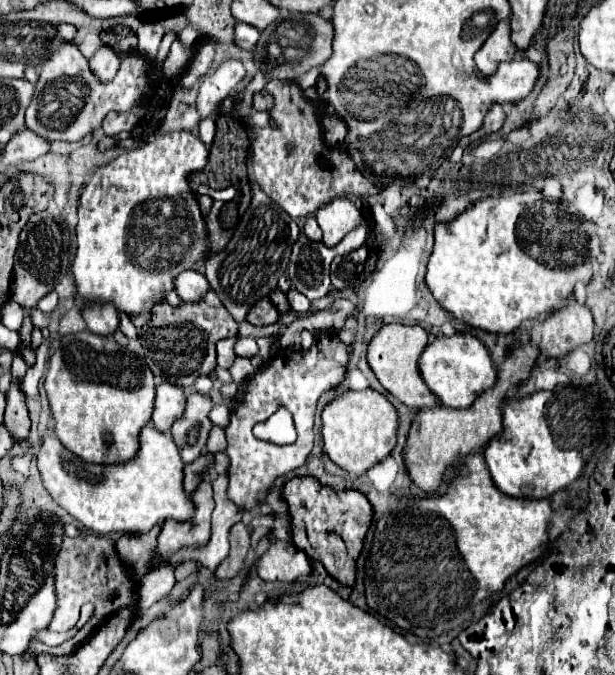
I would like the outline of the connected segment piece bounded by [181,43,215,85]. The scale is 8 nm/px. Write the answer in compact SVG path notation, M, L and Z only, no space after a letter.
M203 43L203 45L197 49L197 53L193 55L193 59L191 59L191 63L189 63L189 69L187 69L185 75L181 77L181 83L193 85L201 75L207 73L207 69L211 67L211 61L213 61L213 53L215 53L213 47L215 47L213 43Z

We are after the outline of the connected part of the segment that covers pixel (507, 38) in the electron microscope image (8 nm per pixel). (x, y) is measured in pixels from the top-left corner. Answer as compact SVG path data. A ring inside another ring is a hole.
M501 21L497 29L487 37L481 49L475 53L475 63L483 75L493 75L501 61L513 61L519 55L519 49L511 41L509 21Z

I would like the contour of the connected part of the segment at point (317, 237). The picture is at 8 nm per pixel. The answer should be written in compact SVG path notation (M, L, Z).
M307 217L305 223L303 223L303 233L313 239L313 241L321 241L321 229L317 225L317 221L313 217Z

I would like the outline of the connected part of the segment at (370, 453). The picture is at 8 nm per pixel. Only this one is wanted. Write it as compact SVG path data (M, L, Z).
M375 389L341 393L329 405L325 405L321 419L321 435L325 441L327 457L351 475L363 475L371 465L379 463L395 447L397 411Z

